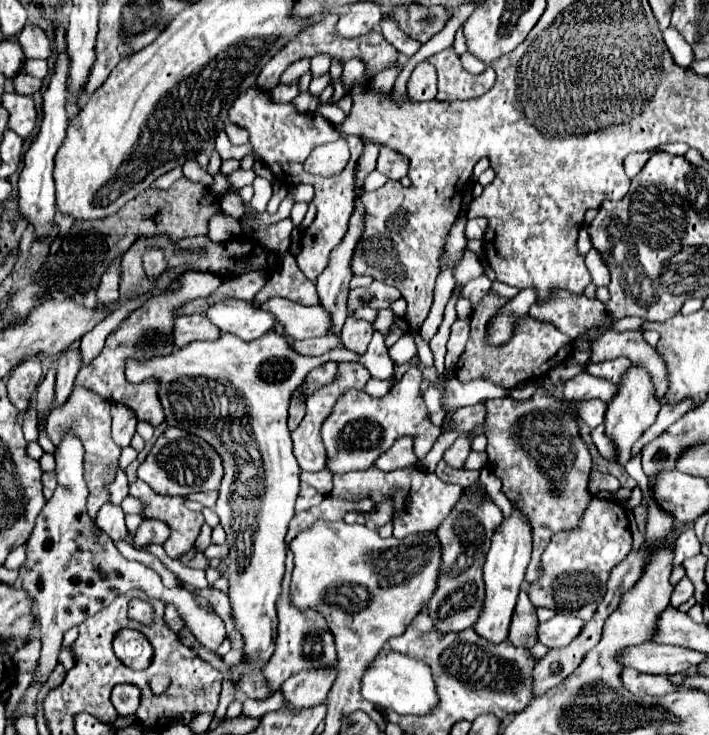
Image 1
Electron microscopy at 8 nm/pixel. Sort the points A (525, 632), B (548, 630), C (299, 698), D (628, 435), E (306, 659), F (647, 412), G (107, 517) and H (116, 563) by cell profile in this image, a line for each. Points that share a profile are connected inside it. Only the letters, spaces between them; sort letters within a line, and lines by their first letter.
A
B
C
D F
E
G
H

